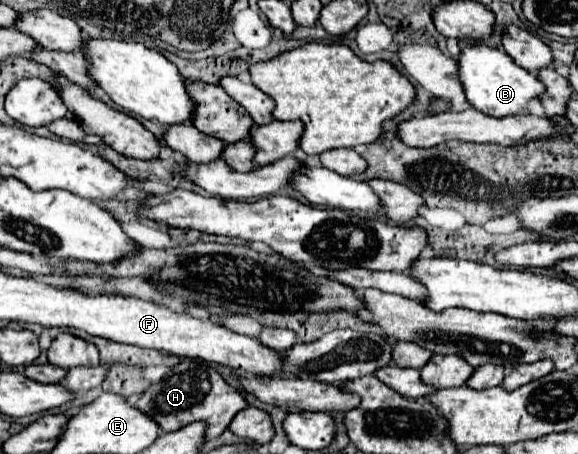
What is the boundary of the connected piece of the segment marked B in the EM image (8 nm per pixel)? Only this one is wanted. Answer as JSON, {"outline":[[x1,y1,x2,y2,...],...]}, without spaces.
{"outline":[[472,44,462,50,458,56,460,66,460,82,464,86,468,102,490,116,516,116,528,108,530,100,540,98,546,88,544,84,530,74,528,70,520,68,510,60,510,56,498,48,490,48,486,44]]}

